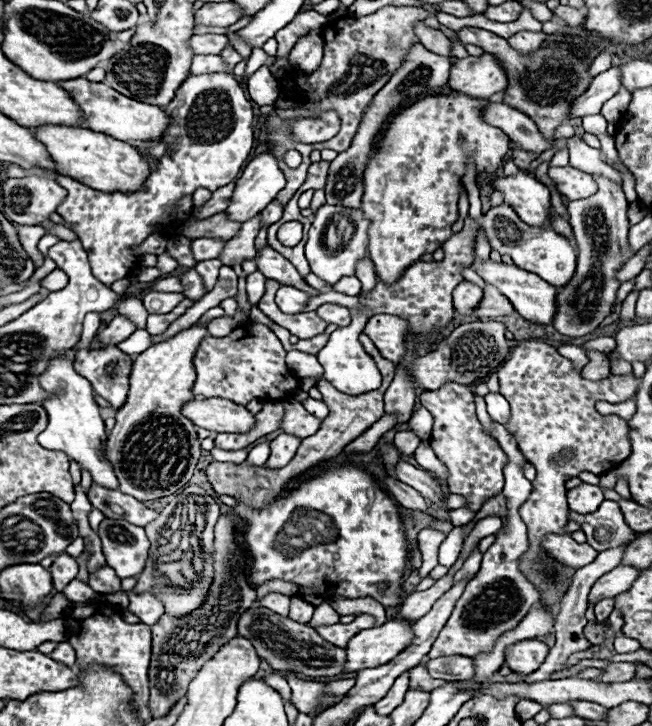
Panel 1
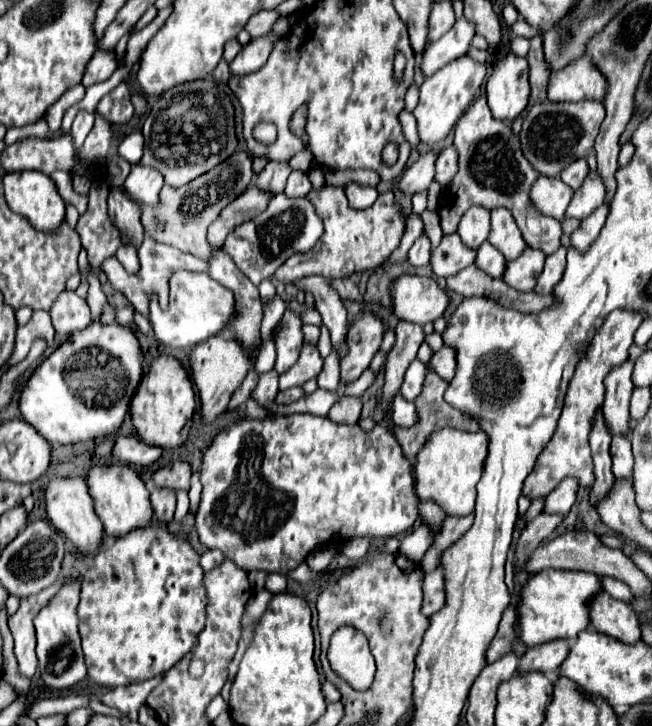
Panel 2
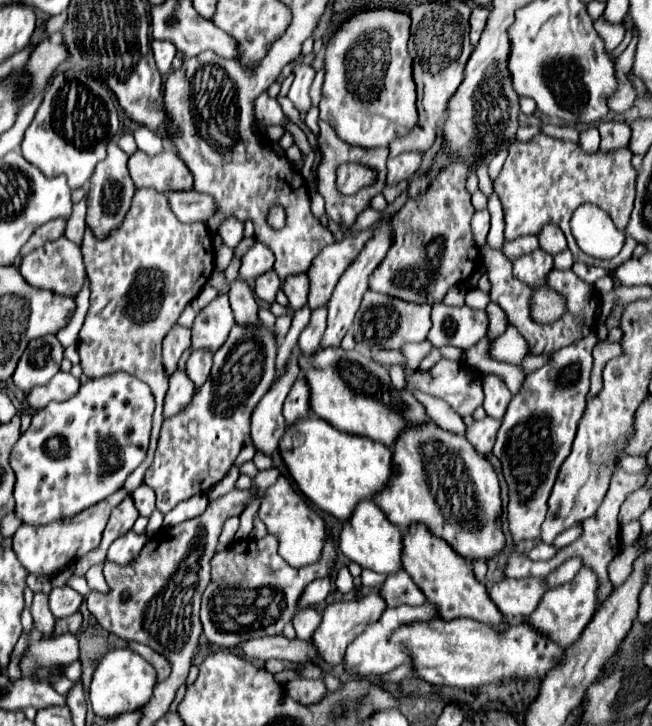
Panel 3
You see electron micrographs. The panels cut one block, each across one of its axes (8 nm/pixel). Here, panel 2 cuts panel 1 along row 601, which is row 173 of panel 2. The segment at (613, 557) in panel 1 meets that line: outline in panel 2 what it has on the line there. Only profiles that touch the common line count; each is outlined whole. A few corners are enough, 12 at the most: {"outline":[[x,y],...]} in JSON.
{"outline":[[576,160],[562,172],[564,180],[574,190],[588,176],[588,162]]}

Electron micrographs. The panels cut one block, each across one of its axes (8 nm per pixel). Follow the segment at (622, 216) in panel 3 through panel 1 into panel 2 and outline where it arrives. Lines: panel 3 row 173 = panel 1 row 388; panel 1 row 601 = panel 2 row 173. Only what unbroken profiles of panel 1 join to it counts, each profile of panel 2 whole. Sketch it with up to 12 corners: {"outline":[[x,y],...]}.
{"outline":[[600,102],[532,106],[526,160],[542,176],[584,158],[604,120]]}

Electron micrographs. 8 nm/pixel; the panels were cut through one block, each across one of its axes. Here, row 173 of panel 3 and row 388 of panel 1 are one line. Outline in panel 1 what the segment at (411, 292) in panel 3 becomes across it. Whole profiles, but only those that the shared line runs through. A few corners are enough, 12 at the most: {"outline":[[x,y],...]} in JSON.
{"outline":[[468,386],[422,392],[450,492],[478,512],[504,488],[506,454]]}

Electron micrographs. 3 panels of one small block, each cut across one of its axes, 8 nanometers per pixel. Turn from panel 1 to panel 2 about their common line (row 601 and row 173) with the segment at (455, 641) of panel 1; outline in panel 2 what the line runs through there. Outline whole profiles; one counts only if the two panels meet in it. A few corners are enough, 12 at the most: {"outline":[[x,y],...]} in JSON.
{"outline":[[480,96],[458,120],[460,172],[438,206],[446,236],[470,206],[512,212],[530,248],[562,246],[538,212],[540,174]]}

